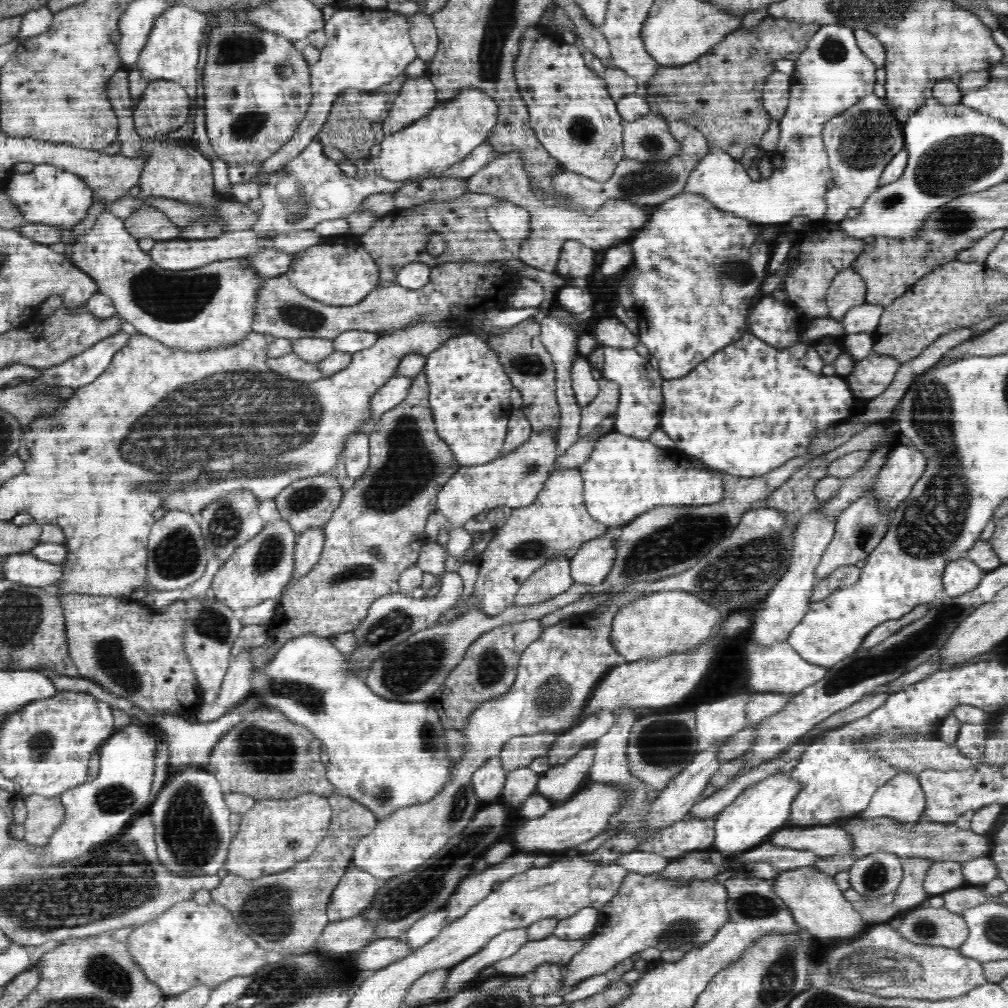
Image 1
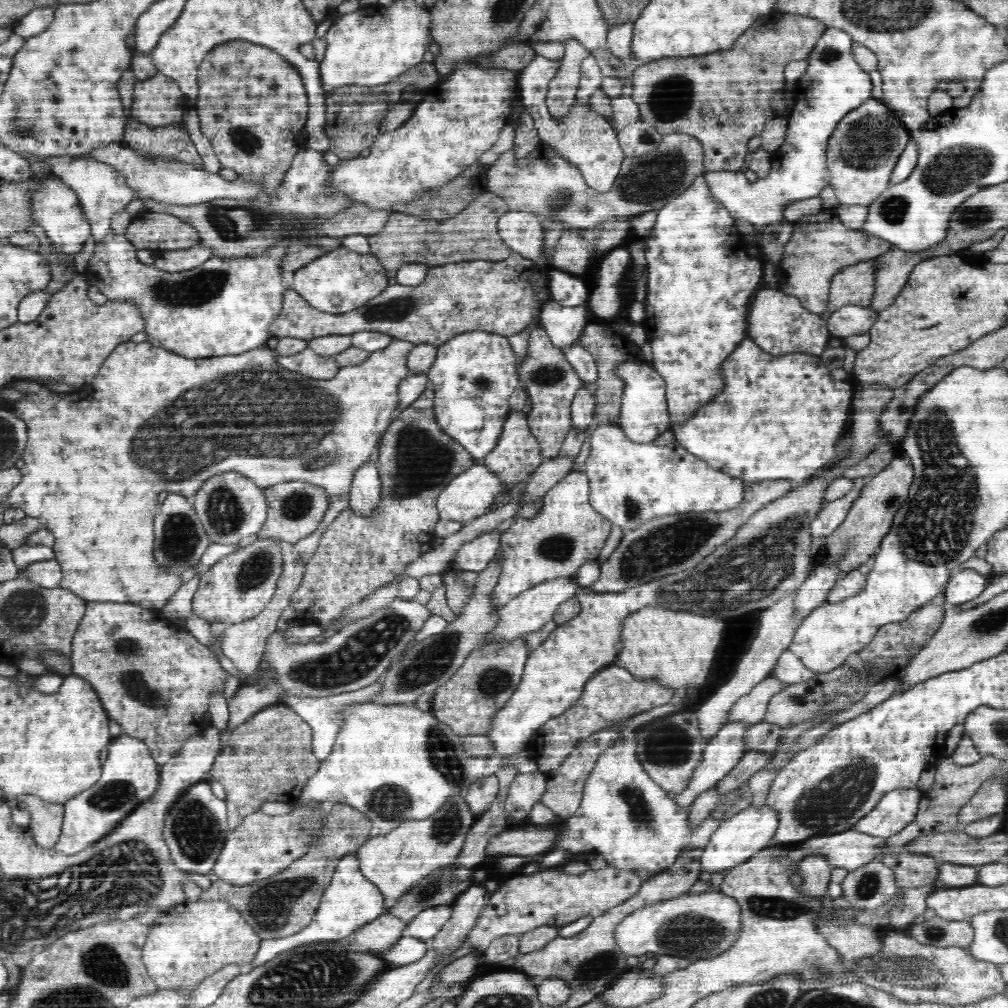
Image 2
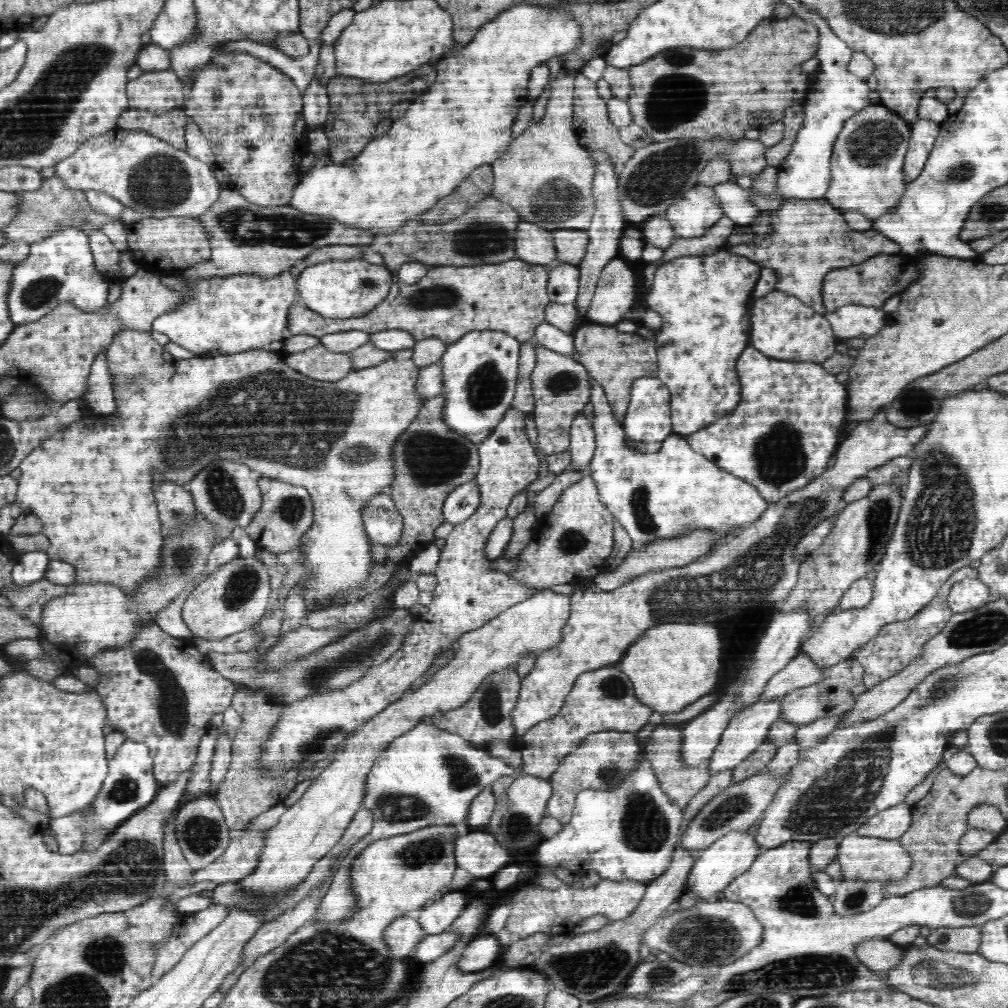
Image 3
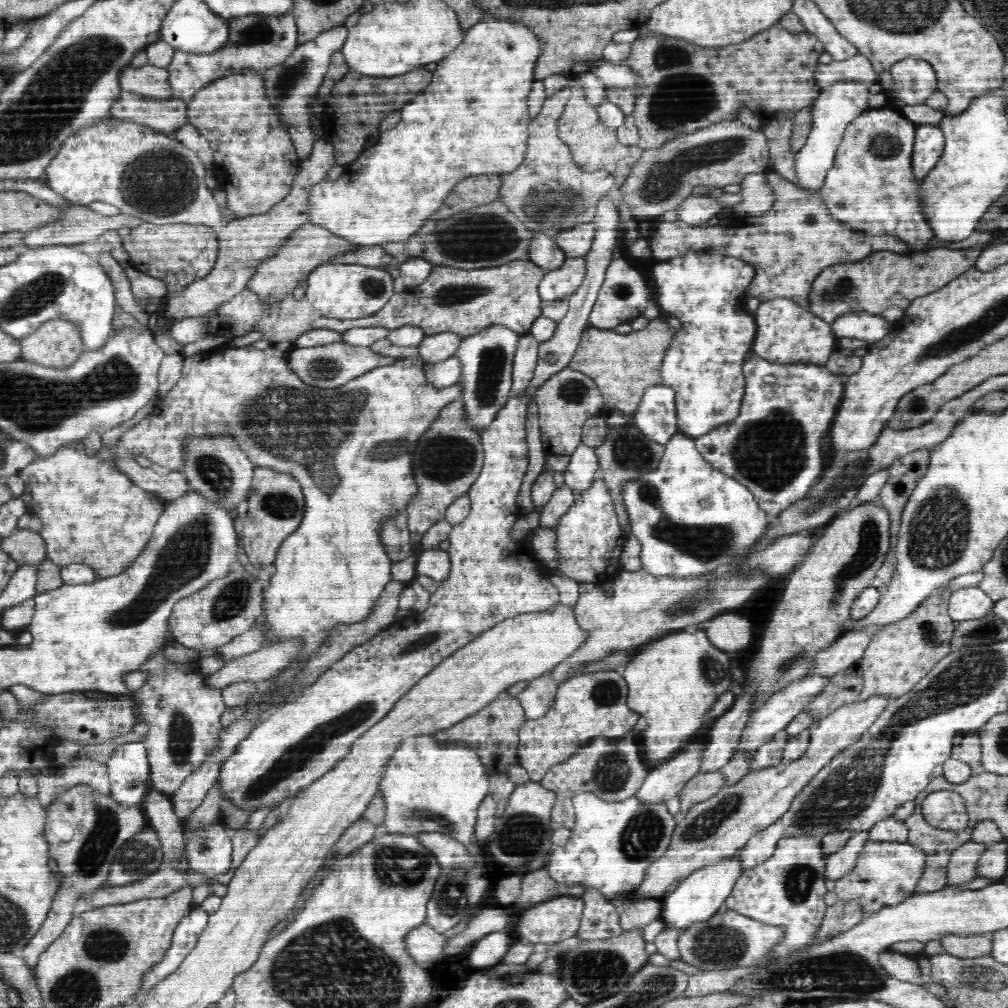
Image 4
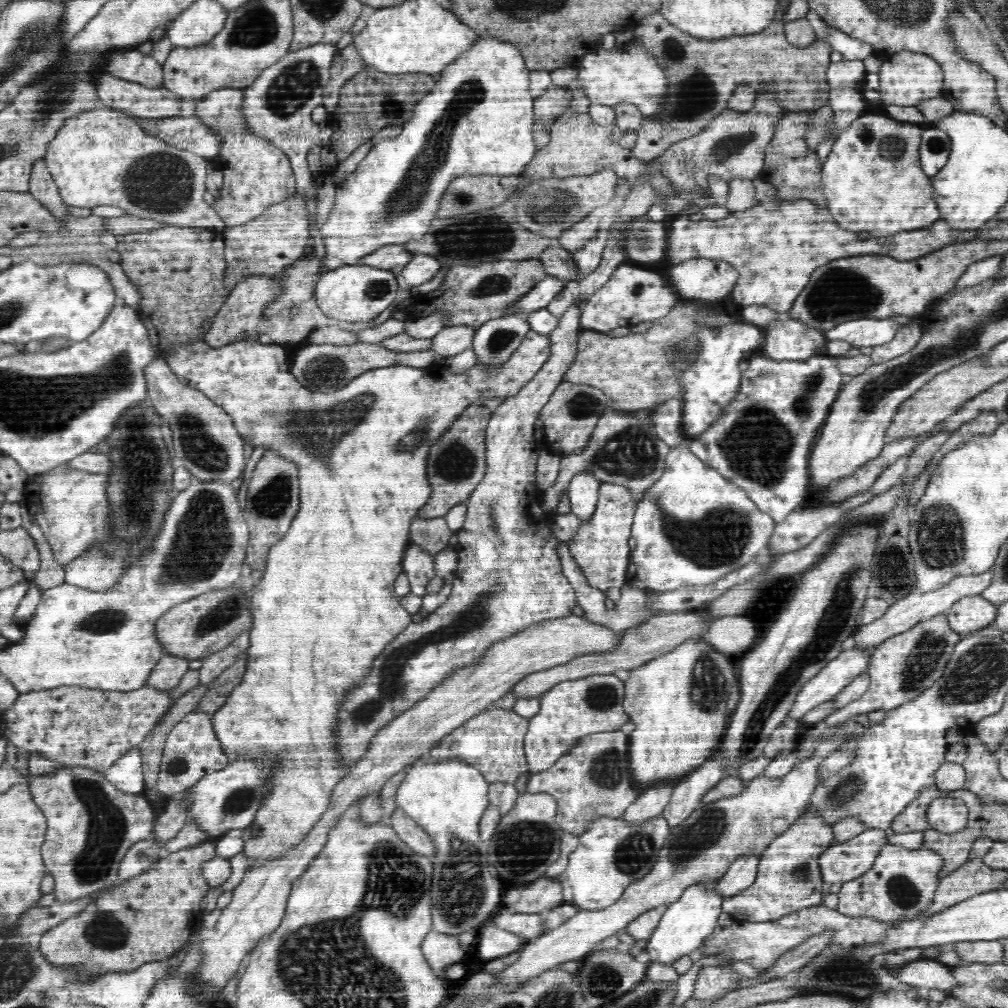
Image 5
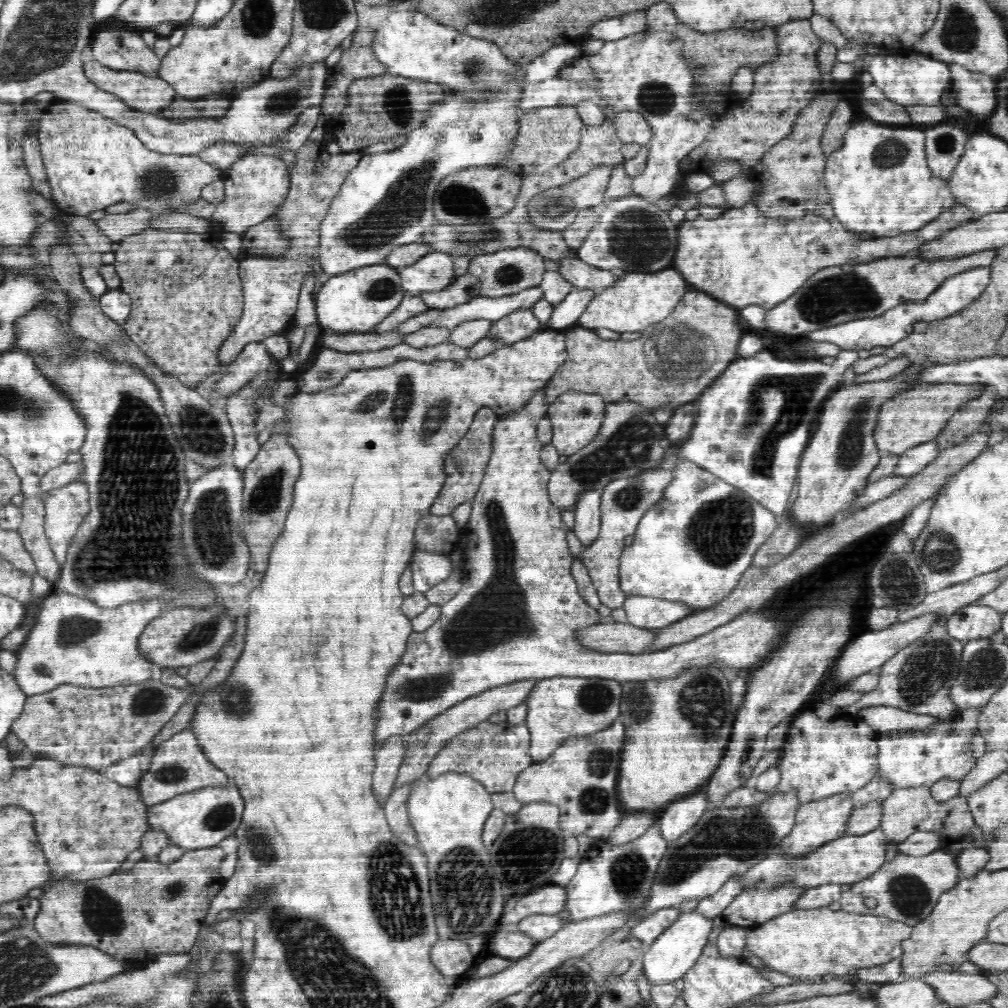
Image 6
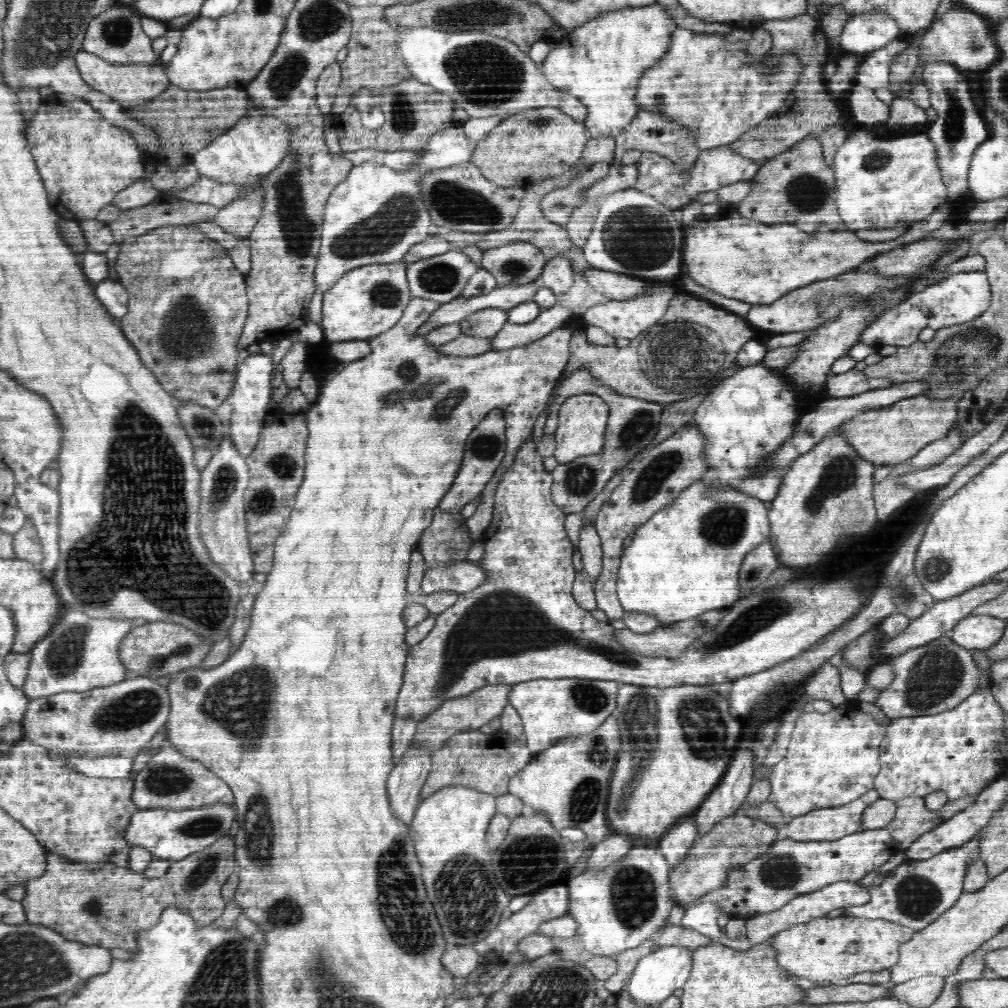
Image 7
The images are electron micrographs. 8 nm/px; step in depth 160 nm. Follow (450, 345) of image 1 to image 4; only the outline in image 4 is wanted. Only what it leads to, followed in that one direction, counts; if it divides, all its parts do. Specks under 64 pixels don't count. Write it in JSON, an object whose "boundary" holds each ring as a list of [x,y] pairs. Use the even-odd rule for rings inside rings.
{"boundary":[[[486,327],[462,340],[457,352],[453,354],[460,366],[459,386],[463,404],[461,420],[476,432],[482,432],[510,399],[513,360],[520,338],[520,335],[508,330],[508,327]]]}

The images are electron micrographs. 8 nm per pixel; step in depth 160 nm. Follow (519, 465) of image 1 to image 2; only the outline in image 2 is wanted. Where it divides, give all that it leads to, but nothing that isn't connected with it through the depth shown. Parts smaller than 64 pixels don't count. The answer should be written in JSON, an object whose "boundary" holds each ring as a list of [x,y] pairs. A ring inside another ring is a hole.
{"boundary":[[[475,462],[472,468],[465,469],[464,472],[454,476],[448,483],[448,486],[442,490],[436,500],[436,507],[439,512],[439,518],[442,520],[469,521],[483,514],[486,514],[492,503],[498,498],[503,498],[507,494],[512,494],[513,504],[519,504],[517,512],[520,516],[533,516],[541,506],[541,498],[533,498],[522,503],[524,498],[524,489],[527,488],[527,480],[518,486],[505,486],[505,482],[501,480],[500,475],[486,464]],[[495,529],[465,541],[456,550],[452,558],[452,566],[472,572],[482,572],[496,557],[500,545],[500,533]]]}

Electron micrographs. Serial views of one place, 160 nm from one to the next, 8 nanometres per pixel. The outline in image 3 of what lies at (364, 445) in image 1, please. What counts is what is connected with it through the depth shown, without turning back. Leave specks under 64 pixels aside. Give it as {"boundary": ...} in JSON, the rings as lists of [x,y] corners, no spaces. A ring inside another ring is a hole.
{"boundary":[[[388,491],[376,494],[362,510],[364,529],[371,540],[393,548],[401,534],[402,520]]]}

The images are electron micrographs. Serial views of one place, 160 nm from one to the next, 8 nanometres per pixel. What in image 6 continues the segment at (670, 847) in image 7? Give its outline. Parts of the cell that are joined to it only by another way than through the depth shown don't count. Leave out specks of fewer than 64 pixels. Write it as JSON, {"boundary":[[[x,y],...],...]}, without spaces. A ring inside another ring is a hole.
{"boundary":[[[705,788],[668,804],[658,819],[664,840],[670,843],[677,837],[684,836],[700,821],[708,808]]]}

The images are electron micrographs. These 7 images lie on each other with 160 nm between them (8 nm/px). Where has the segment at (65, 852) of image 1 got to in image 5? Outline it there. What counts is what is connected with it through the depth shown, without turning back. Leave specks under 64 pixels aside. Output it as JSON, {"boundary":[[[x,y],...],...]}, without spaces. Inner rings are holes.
{"boundary":[[[133,746],[128,753],[124,753],[114,761],[105,772],[105,778],[118,791],[128,795],[140,795],[145,792],[145,778],[143,775],[143,752],[140,746]]]}

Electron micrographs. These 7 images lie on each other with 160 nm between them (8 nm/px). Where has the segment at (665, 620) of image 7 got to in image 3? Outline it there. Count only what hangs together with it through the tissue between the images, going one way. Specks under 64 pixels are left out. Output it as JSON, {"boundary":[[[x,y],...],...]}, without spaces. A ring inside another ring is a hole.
{"boundary":[[[591,376],[590,387],[596,448],[587,475],[596,482],[600,502],[630,535],[633,548],[662,538],[672,540],[690,530],[711,530],[727,542],[769,507],[752,484],[694,452],[683,435],[667,436],[658,452],[643,452],[627,444],[623,425],[614,417],[604,389]]]}

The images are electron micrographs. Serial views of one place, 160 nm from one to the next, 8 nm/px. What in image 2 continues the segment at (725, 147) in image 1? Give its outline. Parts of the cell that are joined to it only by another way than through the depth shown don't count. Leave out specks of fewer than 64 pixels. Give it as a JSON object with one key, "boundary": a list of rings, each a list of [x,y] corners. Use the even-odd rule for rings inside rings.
{"boundary":[[[774,9],[756,19],[742,36],[737,37],[732,48],[688,58],[658,59],[637,67],[633,71],[628,92],[639,105],[640,120],[650,121],[662,135],[686,132],[703,144],[704,173],[714,169],[740,171],[744,169],[750,138],[759,136],[768,121],[777,116],[769,101],[773,93],[786,82],[784,68],[792,60],[808,58],[826,28],[822,21],[812,17],[788,15]]]}

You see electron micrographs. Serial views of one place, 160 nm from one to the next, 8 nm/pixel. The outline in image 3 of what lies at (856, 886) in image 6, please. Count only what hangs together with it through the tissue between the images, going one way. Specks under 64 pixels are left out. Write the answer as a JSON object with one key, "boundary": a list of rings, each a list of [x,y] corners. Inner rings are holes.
{"boundary":[[[857,832],[844,836],[837,842],[836,859],[842,867],[842,880],[871,880],[879,882],[884,888],[889,881],[904,877],[911,864],[908,851],[904,850],[899,839],[886,840],[860,836]]]}

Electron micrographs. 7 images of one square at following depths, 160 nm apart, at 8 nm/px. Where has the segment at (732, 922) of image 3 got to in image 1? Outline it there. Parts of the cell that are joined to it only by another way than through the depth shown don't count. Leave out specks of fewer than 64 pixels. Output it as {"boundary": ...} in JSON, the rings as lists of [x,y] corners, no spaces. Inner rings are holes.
{"boundary":[[[629,872],[626,876],[624,876],[624,880],[621,881],[620,888],[617,889],[617,892],[613,894],[612,900],[608,901],[608,904],[604,904],[602,908],[599,910],[599,917],[597,920],[596,928],[593,930],[593,935],[586,944],[584,944],[584,948],[577,952],[572,956],[572,960],[570,960],[569,964],[562,968],[561,974],[561,985],[557,988],[560,991],[560,995],[568,992],[575,984],[582,982],[585,978],[590,978],[590,976],[596,976],[598,974],[605,974],[609,970],[615,968],[615,966],[626,960],[626,958],[630,958],[636,952],[642,952],[642,950],[646,950],[646,948],[658,948],[658,950],[682,950],[682,952],[688,952],[690,949],[696,946],[702,946],[706,941],[709,941],[714,933],[717,932],[717,929],[725,924],[727,921],[727,906],[725,906],[725,901],[728,900],[728,891],[727,888],[714,879],[694,879],[693,881],[688,880],[679,880],[679,881],[668,881],[666,879],[662,879],[661,872],[653,873],[650,875],[640,875],[639,873]]]}

